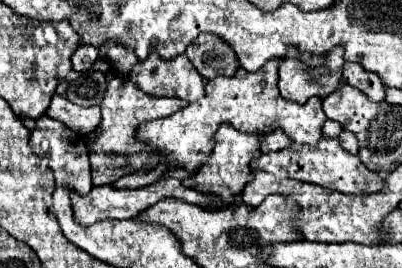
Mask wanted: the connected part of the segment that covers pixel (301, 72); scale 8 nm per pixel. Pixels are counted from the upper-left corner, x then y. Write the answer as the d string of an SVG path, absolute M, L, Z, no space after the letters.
M289 46L285 58L279 60L279 92L287 100L307 102L313 96L325 98L341 84L343 68L343 48L335 46L325 54L321 66L307 66L301 60L299 48Z

